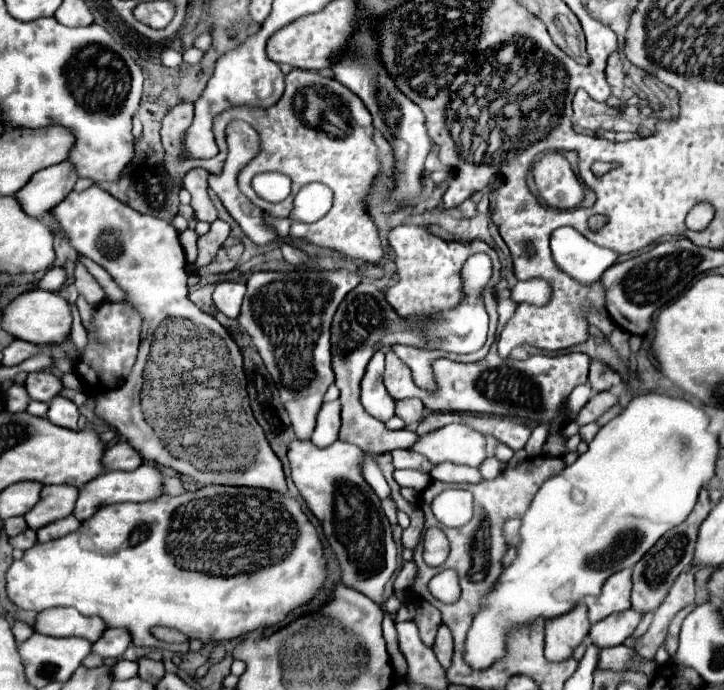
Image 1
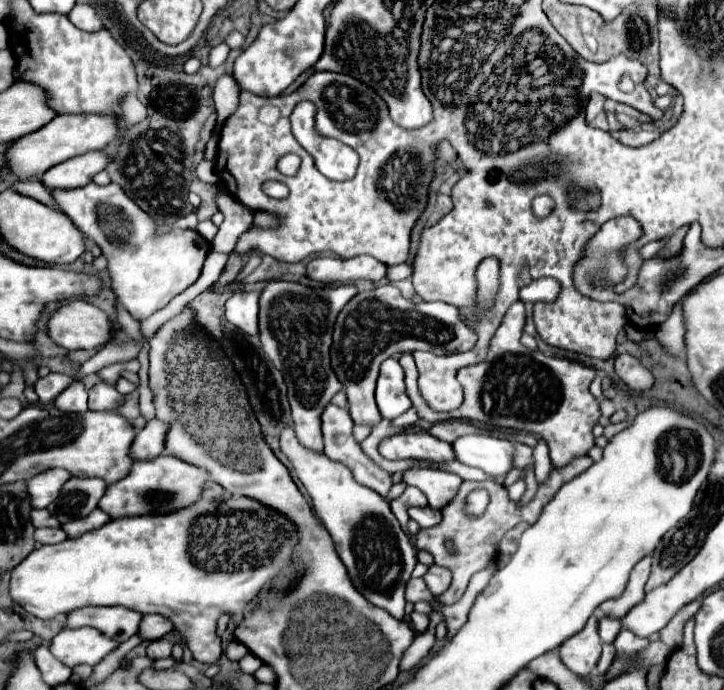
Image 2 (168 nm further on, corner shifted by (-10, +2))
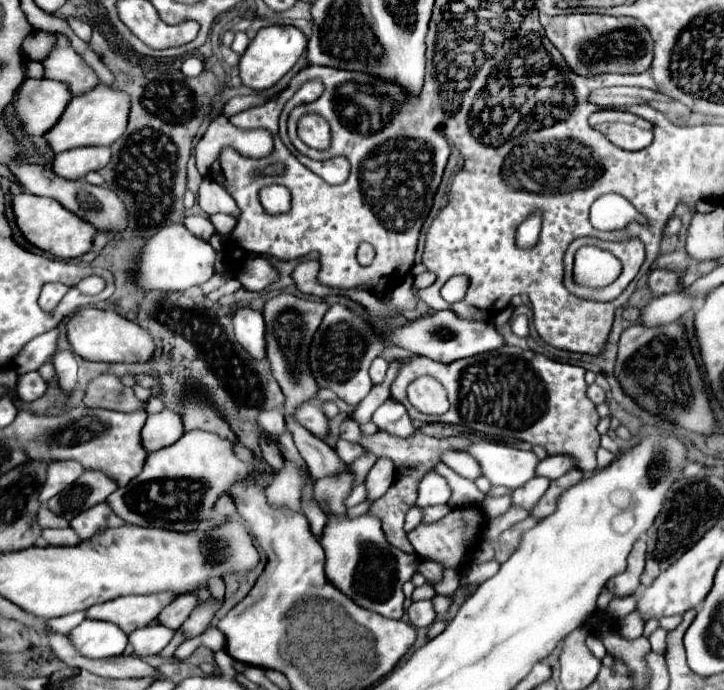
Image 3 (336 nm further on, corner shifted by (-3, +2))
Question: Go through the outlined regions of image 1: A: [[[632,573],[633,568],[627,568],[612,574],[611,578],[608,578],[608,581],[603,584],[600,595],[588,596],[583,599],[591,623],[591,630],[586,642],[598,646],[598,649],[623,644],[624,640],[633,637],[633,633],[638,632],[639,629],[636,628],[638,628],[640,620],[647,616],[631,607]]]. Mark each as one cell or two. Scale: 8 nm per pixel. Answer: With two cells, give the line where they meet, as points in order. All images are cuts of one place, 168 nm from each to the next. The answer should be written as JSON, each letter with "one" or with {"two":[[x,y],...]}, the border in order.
{"A":{"two":[[630,608],[611,613],[591,624]]}}

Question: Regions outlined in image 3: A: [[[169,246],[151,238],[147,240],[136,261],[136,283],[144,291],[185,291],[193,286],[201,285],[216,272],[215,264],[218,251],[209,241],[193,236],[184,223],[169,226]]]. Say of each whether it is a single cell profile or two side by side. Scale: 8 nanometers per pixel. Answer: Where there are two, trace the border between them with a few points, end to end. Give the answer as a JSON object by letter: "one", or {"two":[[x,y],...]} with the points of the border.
{"A":"one"}

